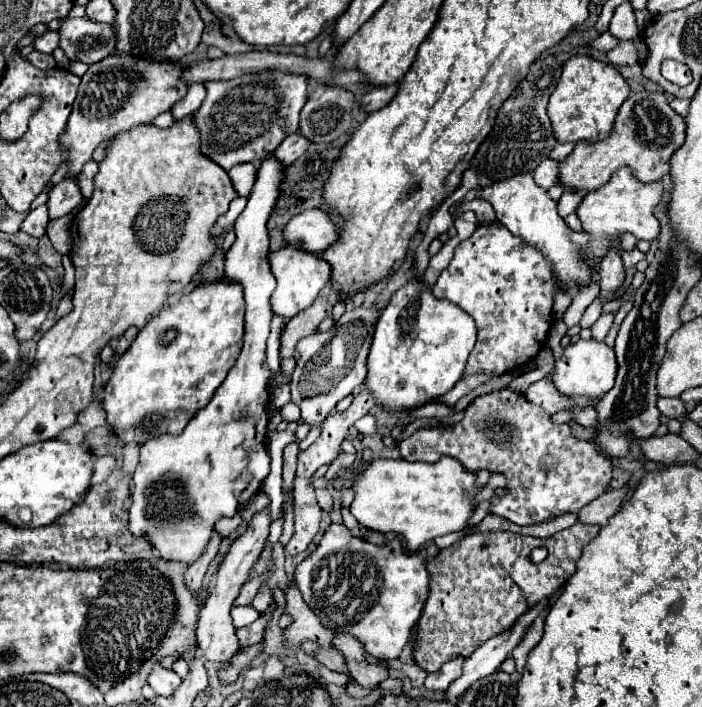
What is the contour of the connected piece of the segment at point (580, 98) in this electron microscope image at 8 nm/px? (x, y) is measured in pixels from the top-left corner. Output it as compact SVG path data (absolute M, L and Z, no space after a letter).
M574 56L562 66L562 76L548 102L548 116L558 142L598 142L612 132L618 108L628 98L630 86L622 74L590 56Z

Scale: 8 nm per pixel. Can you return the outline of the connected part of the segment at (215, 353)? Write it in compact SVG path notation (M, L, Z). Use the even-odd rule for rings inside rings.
M220 280L220 282L212 282L212 284L204 284L194 288L188 296L182 296L178 300L178 304L170 306L170 308L162 308L136 336L136 340L130 344L130 348L116 360L114 368L112 368L112 376L104 386L104 396L102 396L102 408L106 412L106 422L110 426L110 430L126 444L144 444L150 438L156 438L160 434L180 434L180 430L184 430L184 426L192 420L192 416L202 410L214 396L216 388L224 382L228 370L236 364L236 358L240 354L242 348L242 336L244 336L244 318L242 318L242 290L240 286L228 282L228 280Z

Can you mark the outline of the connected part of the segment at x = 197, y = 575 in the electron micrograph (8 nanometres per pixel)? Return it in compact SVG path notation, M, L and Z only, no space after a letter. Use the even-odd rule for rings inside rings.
M214 532L212 540L210 540L210 544L208 544L208 548L206 548L206 552L202 554L202 558L196 560L192 566L188 566L188 570L186 570L186 574L184 574L184 584L188 586L188 590L192 590L192 592L200 590L202 580L204 580L204 574L206 574L206 570L208 570L208 564L210 564L210 562L214 560L214 556L218 554L220 540L222 540L220 534Z

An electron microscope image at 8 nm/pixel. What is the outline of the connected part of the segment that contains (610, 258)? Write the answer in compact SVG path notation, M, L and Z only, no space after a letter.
M612 248L608 252L608 256L602 260L600 280L602 280L602 284L600 284L602 286L600 298L604 302L608 302L608 300L612 300L616 296L616 292L624 284L624 266L622 266L622 258L620 258L616 248Z

